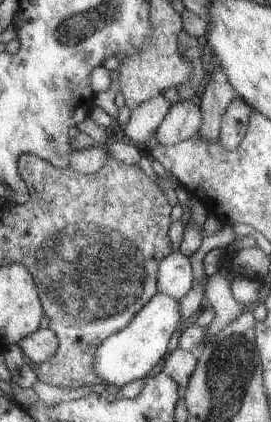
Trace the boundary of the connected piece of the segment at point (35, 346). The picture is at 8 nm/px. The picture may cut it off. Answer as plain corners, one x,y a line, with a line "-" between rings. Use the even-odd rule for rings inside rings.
51,328
41,329
39,332
31,334
29,338
25,338
20,347
26,352
30,360
35,362
37,366
41,366
41,364
49,362
55,354
59,354
61,340
59,340
55,330

